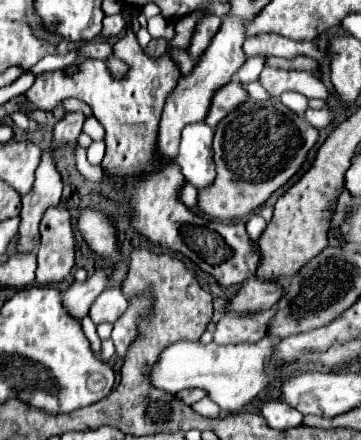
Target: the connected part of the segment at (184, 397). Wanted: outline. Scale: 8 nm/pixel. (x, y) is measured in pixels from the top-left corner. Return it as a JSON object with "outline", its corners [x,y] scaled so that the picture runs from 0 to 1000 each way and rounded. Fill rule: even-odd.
{"outline":[[[512,884],[512,889],[496,889],[485,902],[501,911],[501,916],[512,916],[512,920],[535,920],[540,911],[551,911],[551,907],[562,907],[573,893],[562,889],[562,884]]]}

